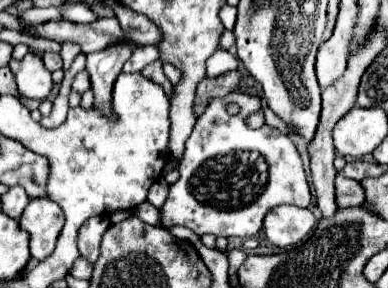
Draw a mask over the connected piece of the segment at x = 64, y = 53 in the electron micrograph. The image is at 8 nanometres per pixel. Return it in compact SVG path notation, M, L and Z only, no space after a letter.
M65 41L65 43L61 43L61 57L63 57L63 61L65 61L65 67L63 69L67 69L69 65L71 65L71 61L75 59L75 55L81 51L81 47L77 45L77 43L71 43L71 41Z

